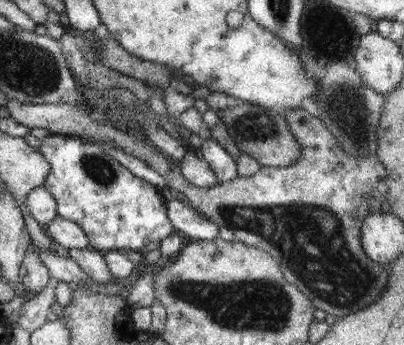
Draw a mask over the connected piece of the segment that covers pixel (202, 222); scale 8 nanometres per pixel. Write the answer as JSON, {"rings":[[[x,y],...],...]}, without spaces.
{"rings":[[[172,198],[166,203],[167,217],[176,232],[194,240],[214,240],[219,236],[216,222],[190,207],[185,200]]]}

